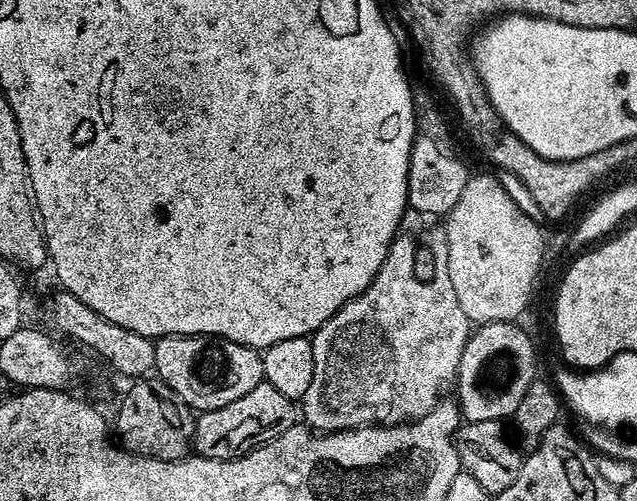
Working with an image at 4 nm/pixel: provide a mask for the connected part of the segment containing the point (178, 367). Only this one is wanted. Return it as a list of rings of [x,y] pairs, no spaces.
[[[170,334],[154,339],[154,343],[154,373],[195,412],[225,408],[225,404],[241,400],[241,396],[253,392],[253,388],[265,380],[262,353],[233,340],[194,334]]]

